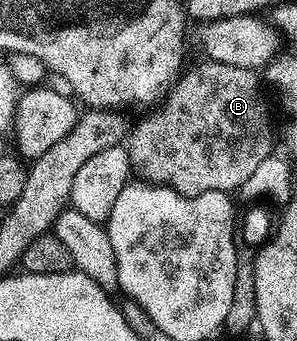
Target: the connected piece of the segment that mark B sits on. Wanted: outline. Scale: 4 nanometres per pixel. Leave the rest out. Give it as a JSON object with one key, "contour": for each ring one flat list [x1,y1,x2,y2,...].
{"contour":[[203,60,192,70,185,69,175,81,175,84,169,89,169,96,163,99,164,104,160,110,153,112,149,118,141,120,137,126,131,127,130,133,126,138,126,149,128,151,128,165,131,173,136,174,137,179,143,180,145,183,153,186,169,186,174,192,190,196,198,196,202,192,236,192,239,191,240,185,258,169,258,164,262,164,262,160,273,157,272,141,277,141,278,134,272,131,272,114,268,111,268,102,264,99,264,94,260,91,260,82,262,78,257,71,246,68,238,68,234,64,222,64,221,62,213,62,211,60]]}

